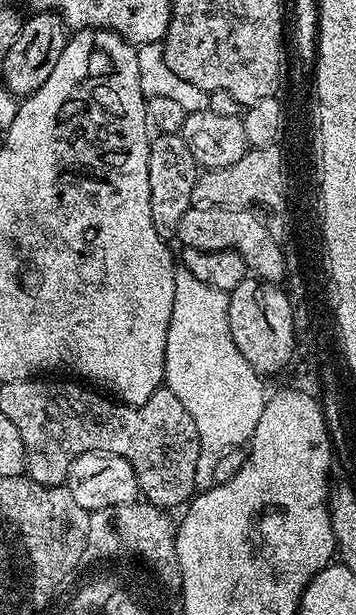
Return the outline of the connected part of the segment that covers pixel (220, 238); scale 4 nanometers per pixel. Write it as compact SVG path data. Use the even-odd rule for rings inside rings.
M205 205L193 207L182 215L182 223L178 223L175 236L180 237L180 245L189 249L202 251L226 251L233 249L248 264L249 270L261 281L280 283L286 277L286 260L280 250L281 242L270 235L263 216L251 209L227 209L221 205Z

